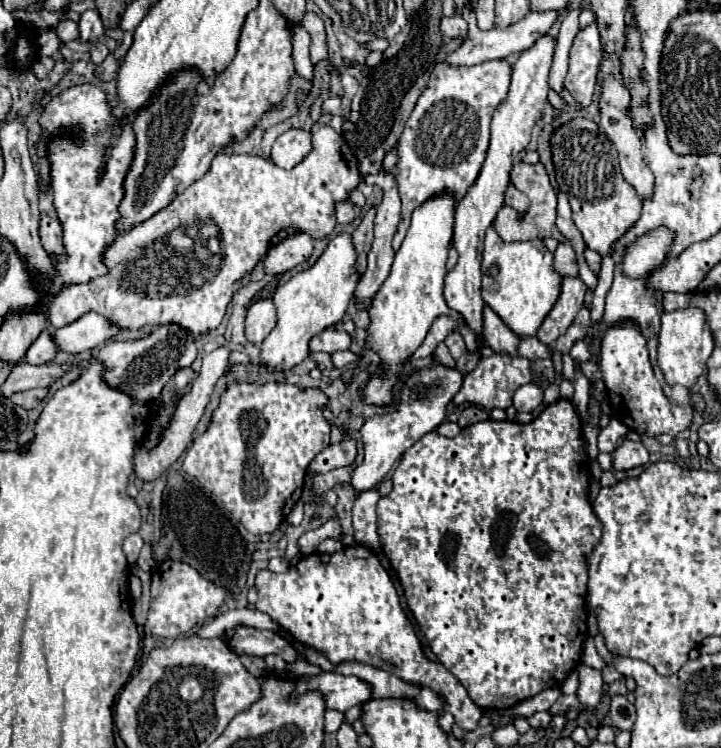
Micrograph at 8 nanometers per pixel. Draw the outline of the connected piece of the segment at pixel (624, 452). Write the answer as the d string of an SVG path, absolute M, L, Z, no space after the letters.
M623 440L623 444L611 454L615 470L629 470L649 462L649 452L641 442Z

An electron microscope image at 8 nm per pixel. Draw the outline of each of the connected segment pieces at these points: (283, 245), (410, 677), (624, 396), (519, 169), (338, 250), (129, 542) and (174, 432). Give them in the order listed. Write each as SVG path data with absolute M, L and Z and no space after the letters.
M293 234L273 246L263 258L265 274L283 274L285 270L295 268L305 262L313 252L313 242L309 234Z
M349 546L337 554L313 552L283 574L261 570L255 578L255 588L259 590L255 608L271 616L273 622L301 644L323 652L329 662L357 660L373 664L407 684L431 688L439 696L443 710L453 714L461 730L471 732L479 726L481 708L439 660L425 656L411 622L405 618L387 570L367 546Z
M625 320L613 324L605 330L601 340L601 354L599 354L599 368L607 386L607 398L611 404L611 414L623 422L629 430L637 432L639 436L657 438L661 434L677 436L679 432L687 430L693 422L693 408L691 406L677 406L669 402L663 394L647 352L647 340L641 334L641 328L633 320Z
M519 162L513 166L513 172L511 172L511 182L529 196L531 200L531 206L529 206L529 212L519 220L517 212L509 206L503 206L499 212L497 212L497 218L493 222L497 234L505 240L505 242L513 242L513 240L533 240L533 238L547 238L547 236L553 236L557 238L559 242L565 242L565 238L559 234L557 226L555 226L555 208L557 208L557 196L555 196L555 190L549 182L549 176L547 176L547 170L543 164L525 164L525 162Z
M341 232L329 240L327 248L311 268L297 272L291 280L275 290L273 302L277 306L279 320L273 332L263 340L263 364L275 370L289 370L301 364L309 356L309 338L341 322L359 278L361 274L357 272L357 250L353 238L351 234Z
M131 534L131 536L125 540L125 544L123 544L123 550L125 550L125 554L127 554L127 560L129 560L131 564L137 560L137 556L139 556L141 548L143 548L143 538L141 538L139 534Z
M221 346L221 348L213 350L211 354L207 354L207 356L205 356L205 362L203 362L203 366L201 366L201 374L195 378L191 392L185 394L185 398L181 398L181 402L177 404L175 414L173 414L173 420L171 420L171 426L163 432L163 438L161 438L159 446L153 448L153 450L147 450L147 448L143 448L143 446L137 446L137 454L135 454L135 474L137 474L137 478L141 478L141 480L145 480L145 482L159 478L161 472L165 472L165 470L185 452L187 442L193 440L193 432L195 432L197 422L199 422L199 418L203 416L205 406L209 404L213 386L215 386L217 378L225 372L227 364L229 364L229 354L231 354L231 350L225 348L225 346Z

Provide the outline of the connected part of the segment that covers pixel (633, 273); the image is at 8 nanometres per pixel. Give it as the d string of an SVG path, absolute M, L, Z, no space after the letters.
M653 230L653 234L641 236L623 258L623 270L629 278L647 276L653 268L665 262L665 250L673 242L669 230Z

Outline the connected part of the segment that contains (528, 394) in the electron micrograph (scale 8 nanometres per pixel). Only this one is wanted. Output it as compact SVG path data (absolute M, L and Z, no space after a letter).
M537 384L521 386L513 396L513 406L517 412L535 410L539 404L543 404L543 390Z

